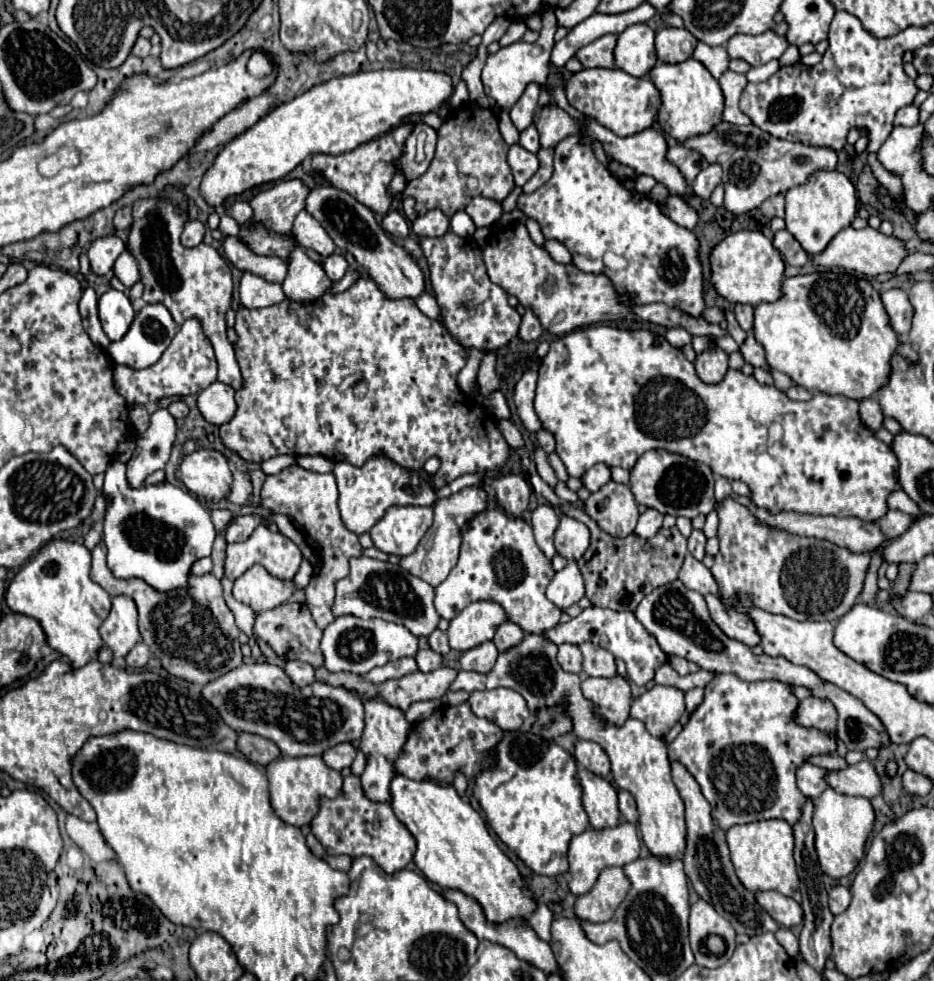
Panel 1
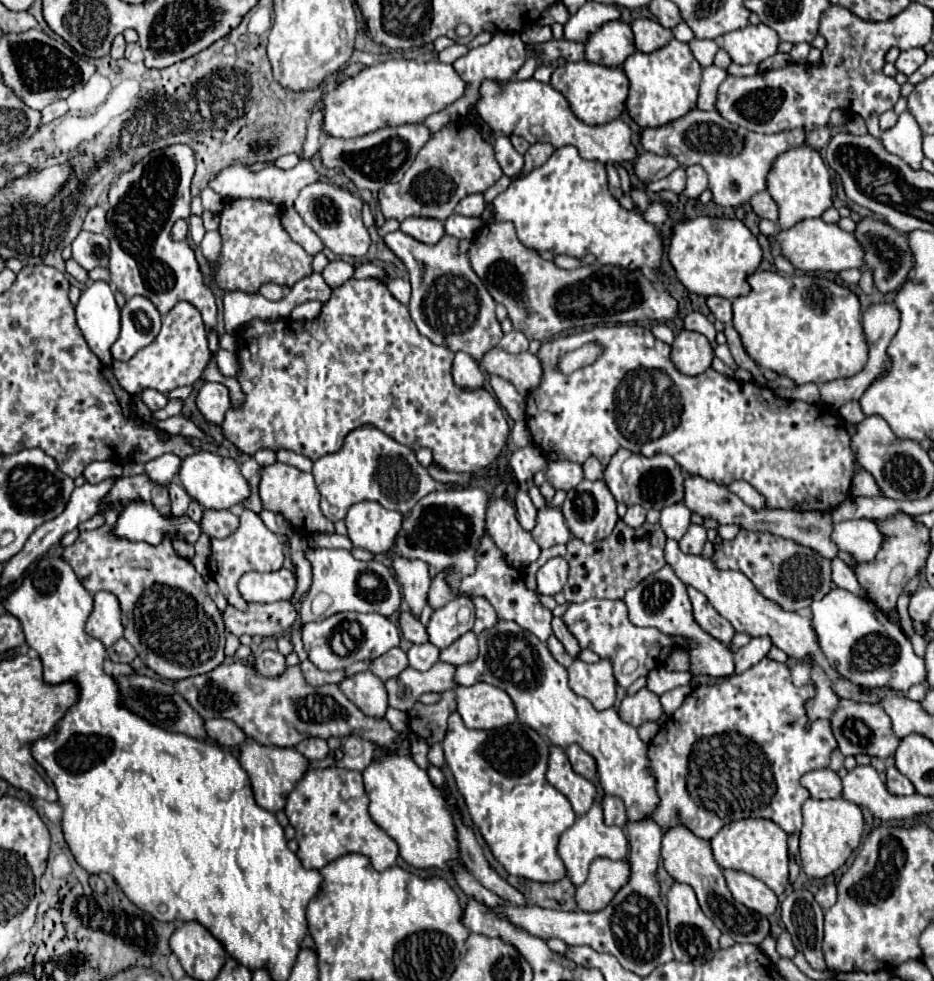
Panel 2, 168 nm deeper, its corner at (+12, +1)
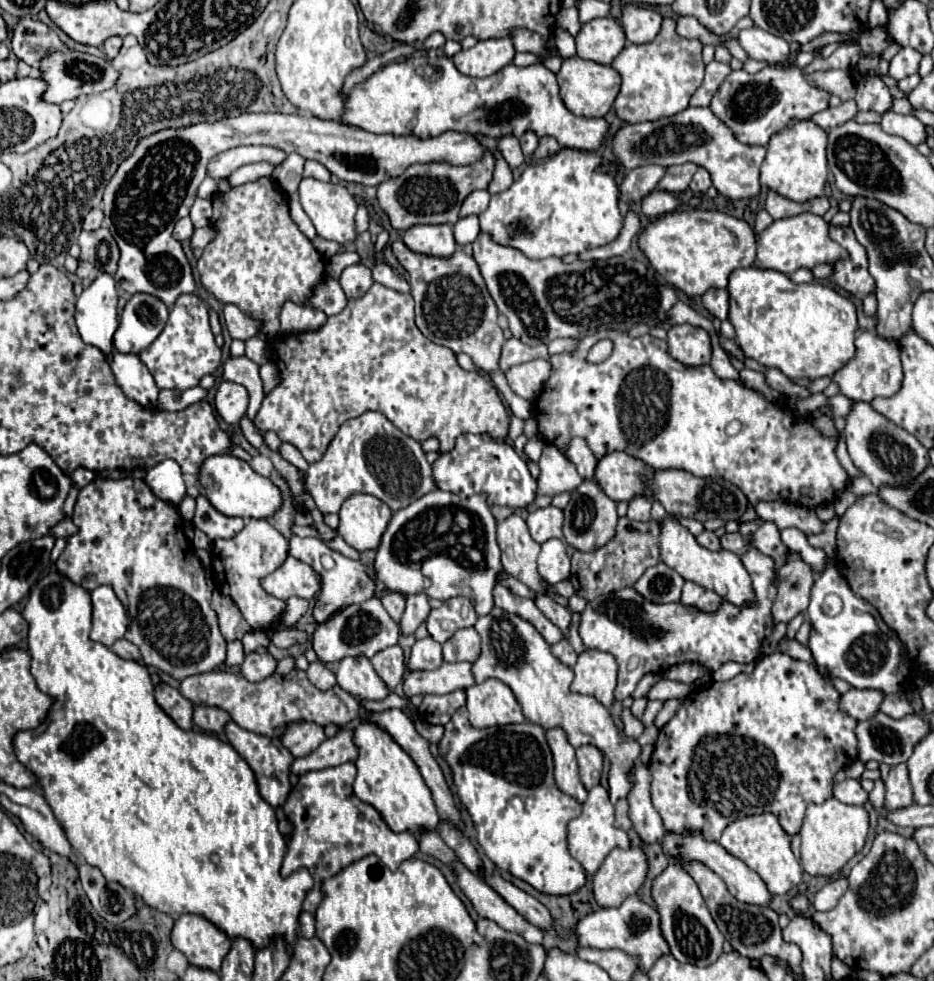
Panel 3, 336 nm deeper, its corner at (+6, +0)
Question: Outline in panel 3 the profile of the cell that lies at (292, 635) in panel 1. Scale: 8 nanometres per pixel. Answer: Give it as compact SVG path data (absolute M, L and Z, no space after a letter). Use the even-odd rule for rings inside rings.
M214 591L212 597L212 607L218 613L220 619L220 631L226 637L226 641L234 641L234 639L242 639L244 633L252 631L252 627L246 623L246 619L242 619L242 613L238 611L236 603L230 597L224 597L220 591Z

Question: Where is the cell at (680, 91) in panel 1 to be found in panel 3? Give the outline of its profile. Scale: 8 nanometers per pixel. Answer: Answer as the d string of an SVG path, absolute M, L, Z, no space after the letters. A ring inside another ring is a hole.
M664 19L658 37L652 43L628 43L614 59L612 67L622 77L622 87L614 101L614 109L622 121L644 123L676 115L688 109L692 93L702 85L702 43L698 43L698 39L682 39L674 27L674 19Z

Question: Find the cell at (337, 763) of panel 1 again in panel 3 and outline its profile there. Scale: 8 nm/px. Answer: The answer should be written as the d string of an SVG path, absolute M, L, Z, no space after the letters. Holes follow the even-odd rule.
M302 721L302 723L290 723L280 741L294 757L306 757L310 755L310 751L318 749L320 743L326 741L326 735L320 725Z

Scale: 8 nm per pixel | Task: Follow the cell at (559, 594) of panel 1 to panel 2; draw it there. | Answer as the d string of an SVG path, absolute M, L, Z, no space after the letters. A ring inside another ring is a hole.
M550 558L544 566L538 568L538 592L540 594L558 594L564 588L568 578L568 564L564 558Z

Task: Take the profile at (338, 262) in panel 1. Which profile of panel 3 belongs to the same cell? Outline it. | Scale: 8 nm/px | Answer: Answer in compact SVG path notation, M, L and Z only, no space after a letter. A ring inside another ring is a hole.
M362 263L346 267L342 271L342 275L340 275L340 285L342 285L342 289L344 289L348 299L364 295L370 289L372 283L374 283L372 271L366 265L362 265Z

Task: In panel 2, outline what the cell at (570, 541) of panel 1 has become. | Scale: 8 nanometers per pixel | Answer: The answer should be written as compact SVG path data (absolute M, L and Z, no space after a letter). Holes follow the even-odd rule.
M558 508L538 510L536 526L532 528L530 534L542 550L546 550L554 544L566 544L572 538L568 534L568 526L564 526L564 516Z

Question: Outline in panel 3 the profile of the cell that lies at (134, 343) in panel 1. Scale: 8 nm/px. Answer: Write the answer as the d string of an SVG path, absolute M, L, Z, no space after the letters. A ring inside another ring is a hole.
M136 293L126 303L120 327L114 335L114 347L122 353L142 353L162 333L168 321L166 305L148 293Z

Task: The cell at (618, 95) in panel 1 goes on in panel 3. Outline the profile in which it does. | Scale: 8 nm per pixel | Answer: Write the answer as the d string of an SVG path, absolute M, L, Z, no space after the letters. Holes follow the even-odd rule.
M570 57L562 61L562 69L558 71L558 85L560 85L560 97L564 105L578 117L604 117L618 95L622 79L618 71L614 71L610 65L600 65L594 61L586 61L580 57Z

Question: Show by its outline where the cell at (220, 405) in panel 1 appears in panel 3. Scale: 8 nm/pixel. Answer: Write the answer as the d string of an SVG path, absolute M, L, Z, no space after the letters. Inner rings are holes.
M222 381L218 385L216 397L214 397L214 407L216 407L218 415L226 423L232 423L234 425L246 413L246 407L248 407L248 391L242 385L238 385L238 383Z

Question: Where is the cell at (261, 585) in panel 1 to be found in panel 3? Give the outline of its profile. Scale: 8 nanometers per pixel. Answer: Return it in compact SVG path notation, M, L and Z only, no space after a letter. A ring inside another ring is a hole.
M288 557L280 569L260 579L262 589L276 599L288 601L292 595L312 599L320 591L320 579L312 567Z

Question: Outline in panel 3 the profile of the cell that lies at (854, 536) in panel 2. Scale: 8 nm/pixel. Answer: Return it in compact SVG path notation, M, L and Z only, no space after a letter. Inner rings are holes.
M758 501L754 505L754 511L760 519L776 523L780 529L784 527L796 527L804 531L806 535L818 535L824 531L826 523L816 517L812 509L806 509L796 503L774 503L774 501Z

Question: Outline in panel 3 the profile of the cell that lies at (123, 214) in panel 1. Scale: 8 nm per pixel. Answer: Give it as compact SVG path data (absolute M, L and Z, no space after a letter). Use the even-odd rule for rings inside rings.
M94 207L94 209L86 215L86 219L84 219L84 229L86 229L86 231L98 229L98 227L102 225L102 219L104 219L104 211L102 211L100 207Z

